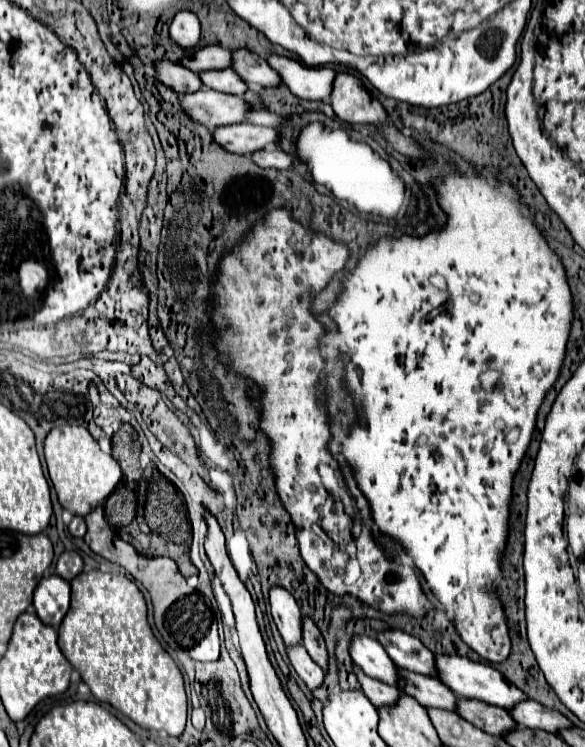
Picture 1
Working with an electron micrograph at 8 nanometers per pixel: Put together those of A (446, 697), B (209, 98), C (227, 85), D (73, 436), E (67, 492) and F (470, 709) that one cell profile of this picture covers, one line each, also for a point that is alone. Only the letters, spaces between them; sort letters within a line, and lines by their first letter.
A
B
C
D E
F

